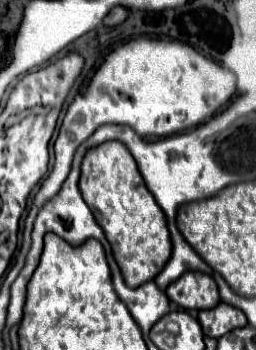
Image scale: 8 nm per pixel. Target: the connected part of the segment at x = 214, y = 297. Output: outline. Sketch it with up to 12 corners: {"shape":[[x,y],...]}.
{"shape":[[185,272],[165,294],[185,310],[219,302],[215,280]]}

